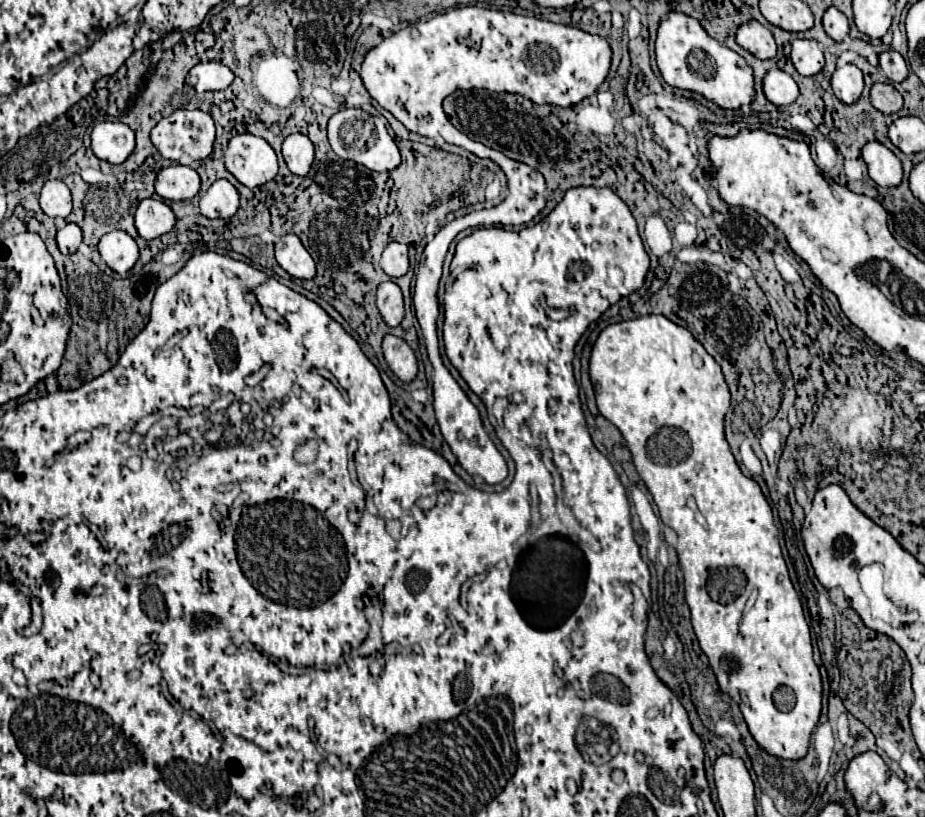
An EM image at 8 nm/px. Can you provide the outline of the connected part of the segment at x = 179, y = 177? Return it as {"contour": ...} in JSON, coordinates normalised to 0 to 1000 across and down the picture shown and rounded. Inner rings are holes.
{"contour":[[[187,201],[170,213],[168,235],[178,245],[206,245],[215,235],[215,225],[215,213],[206,203]]]}

